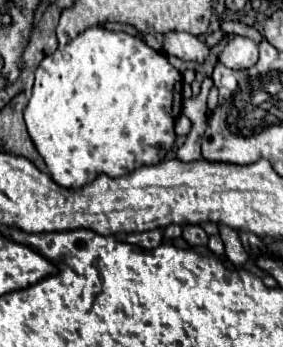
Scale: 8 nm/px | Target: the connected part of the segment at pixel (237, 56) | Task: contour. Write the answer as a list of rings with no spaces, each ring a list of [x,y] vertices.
[[[232,37],[224,47],[220,61],[230,69],[248,69],[258,61],[258,45],[246,37]]]

